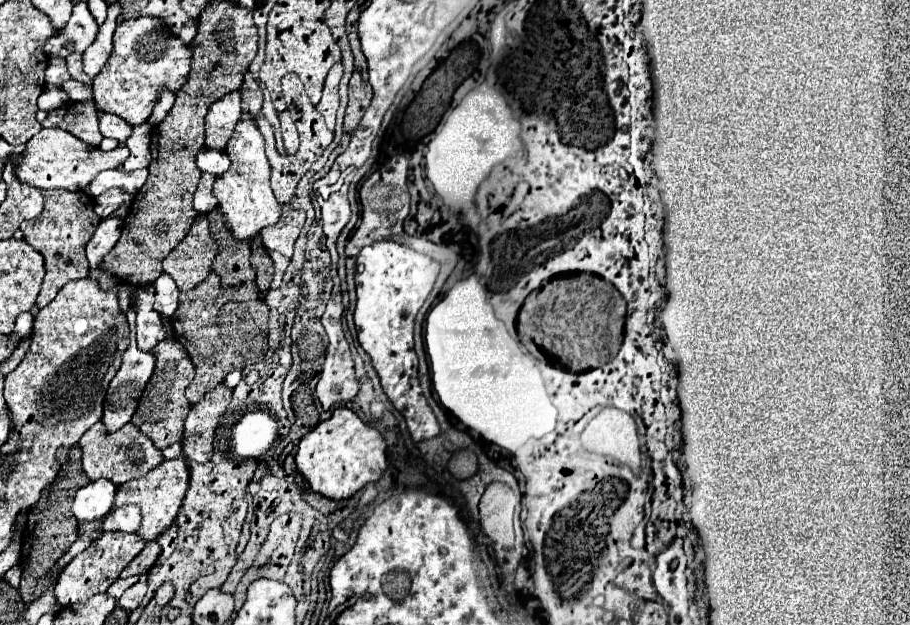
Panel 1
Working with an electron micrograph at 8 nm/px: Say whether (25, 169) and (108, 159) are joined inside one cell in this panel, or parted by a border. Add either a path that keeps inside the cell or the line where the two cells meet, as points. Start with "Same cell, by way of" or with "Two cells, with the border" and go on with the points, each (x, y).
Same cell, by way of (44, 183), (59, 182)

